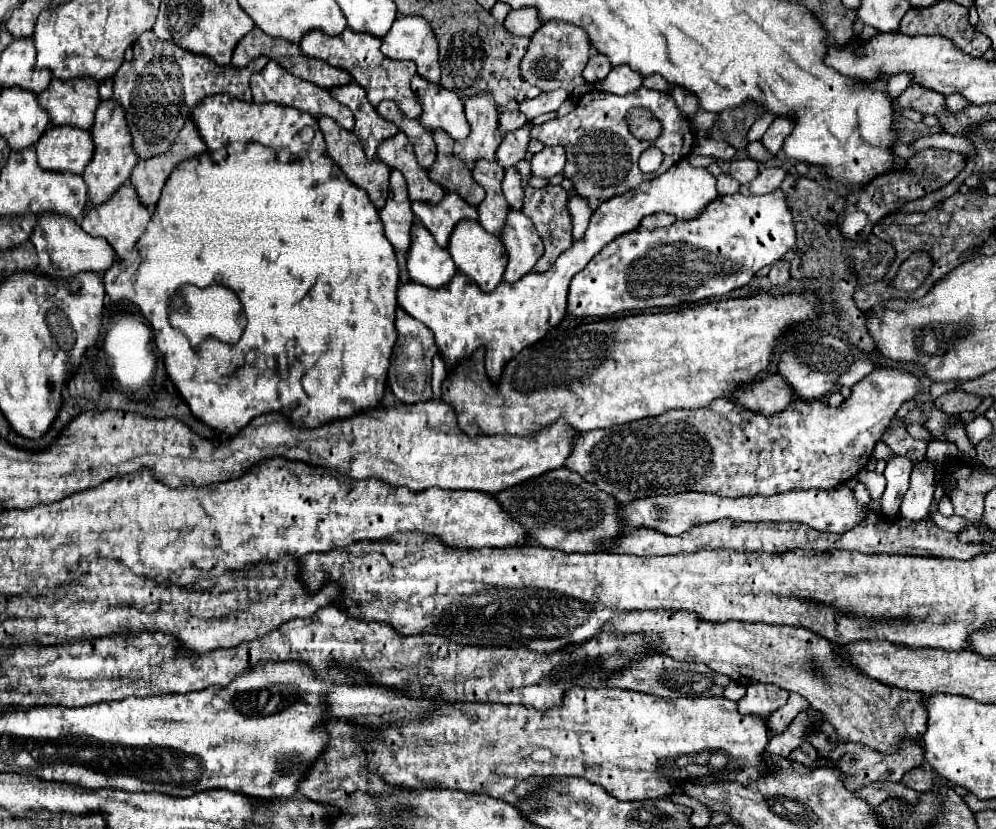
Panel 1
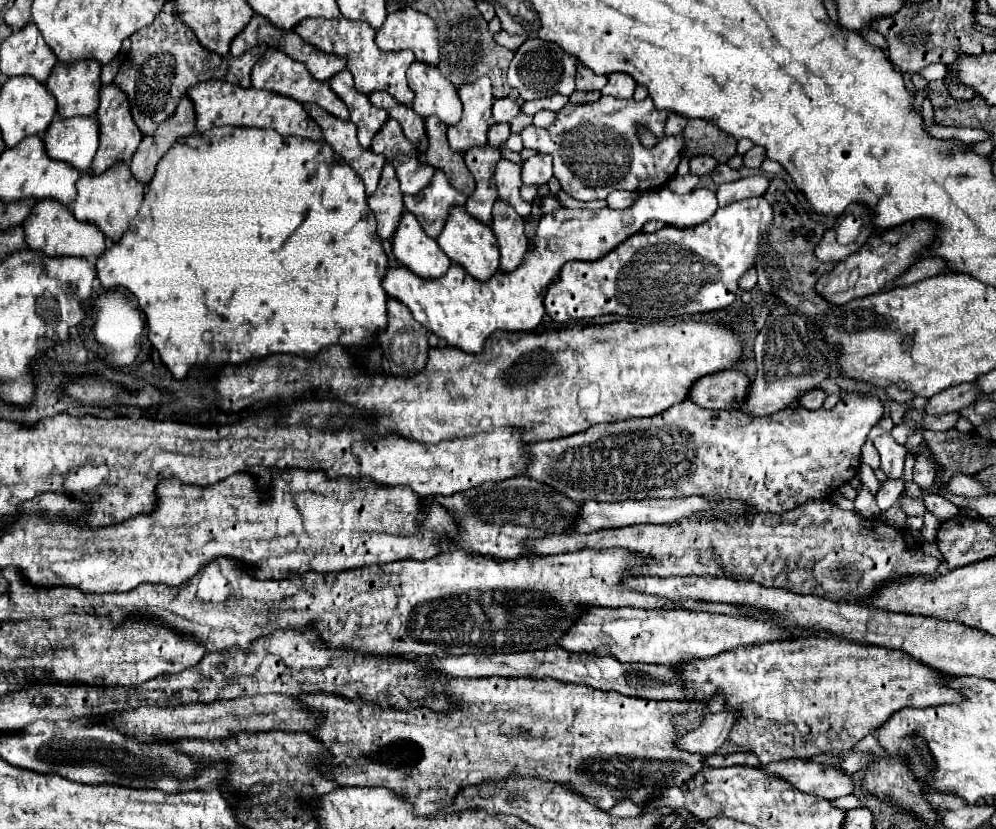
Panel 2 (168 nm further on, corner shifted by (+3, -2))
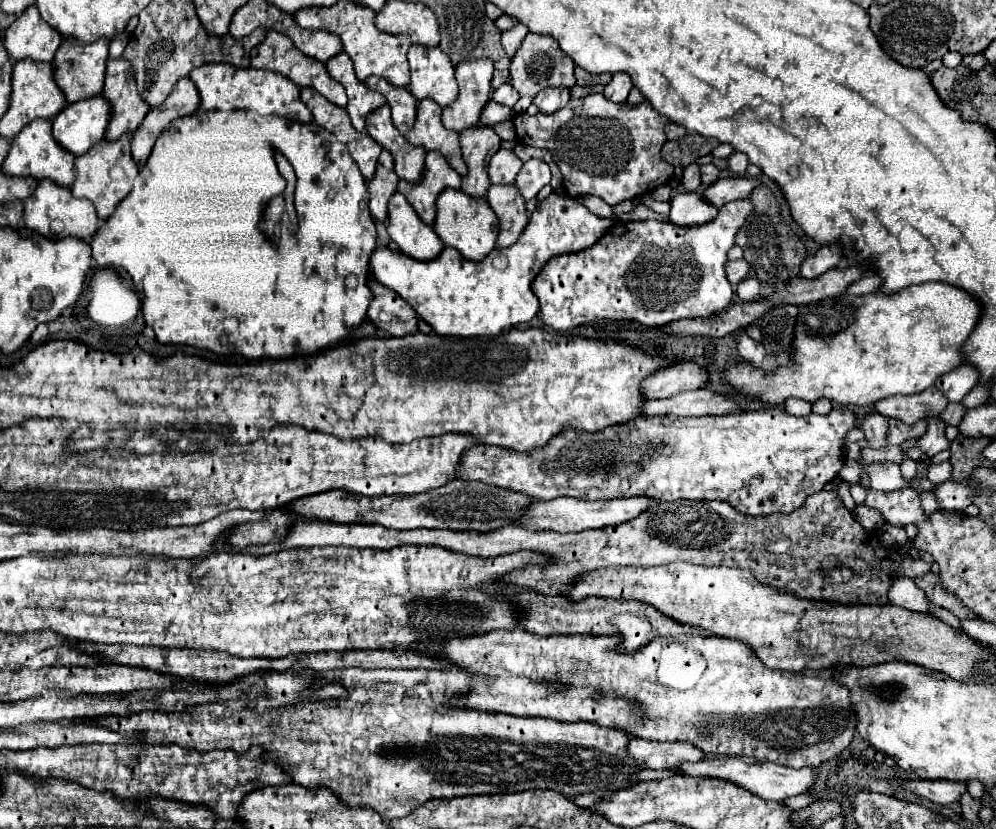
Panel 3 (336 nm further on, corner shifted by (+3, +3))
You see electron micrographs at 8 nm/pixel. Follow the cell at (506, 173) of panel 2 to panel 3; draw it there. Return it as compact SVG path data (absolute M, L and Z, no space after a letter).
M499 149L489 161L489 179L499 185L513 185L523 161L509 149Z

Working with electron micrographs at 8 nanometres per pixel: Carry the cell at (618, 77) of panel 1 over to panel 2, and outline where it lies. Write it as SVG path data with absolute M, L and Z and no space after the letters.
M623 72L611 74L609 82L603 86L601 94L603 96L613 96L613 98L631 98L635 92L635 80Z

